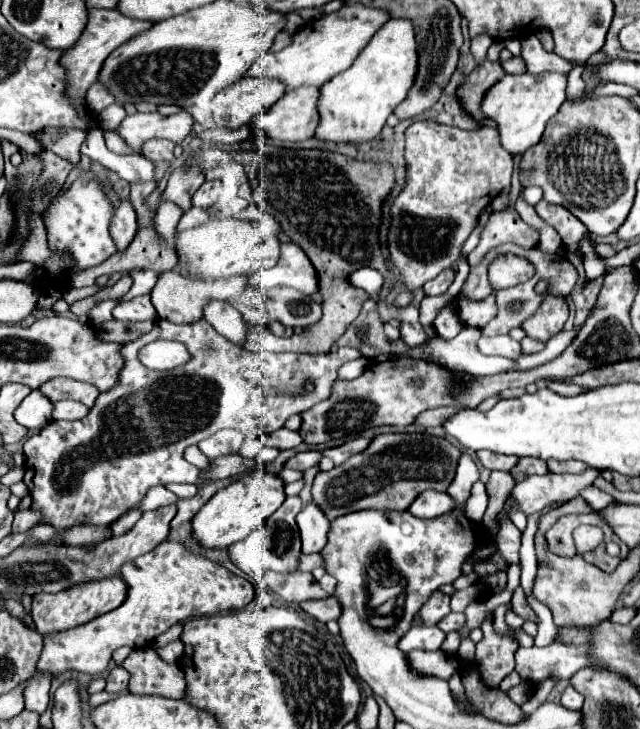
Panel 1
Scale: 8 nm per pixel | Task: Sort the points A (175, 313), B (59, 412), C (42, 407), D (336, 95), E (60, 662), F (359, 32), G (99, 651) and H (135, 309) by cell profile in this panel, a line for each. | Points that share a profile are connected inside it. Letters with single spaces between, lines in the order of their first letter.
A
B
C
D
E G
F
H

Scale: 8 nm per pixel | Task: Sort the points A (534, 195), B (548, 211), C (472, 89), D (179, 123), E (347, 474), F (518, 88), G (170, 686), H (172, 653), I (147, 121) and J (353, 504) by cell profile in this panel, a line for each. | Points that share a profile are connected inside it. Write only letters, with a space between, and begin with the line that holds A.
A
B
C
D I
E J
F
G
H

